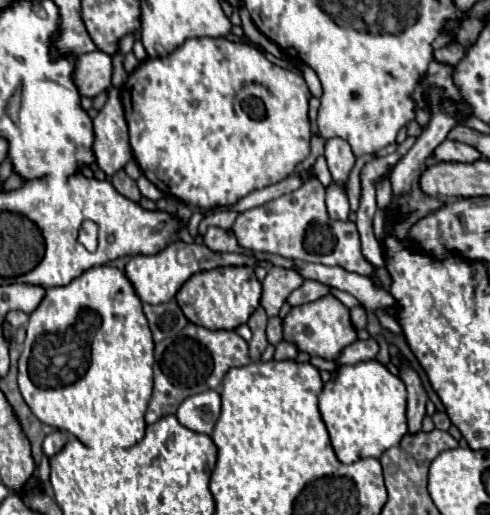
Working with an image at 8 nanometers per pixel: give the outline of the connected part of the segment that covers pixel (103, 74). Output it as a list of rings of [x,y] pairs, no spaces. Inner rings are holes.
[[[91,52],[77,58],[73,68],[73,84],[81,98],[95,98],[111,86],[111,56],[105,52]]]

